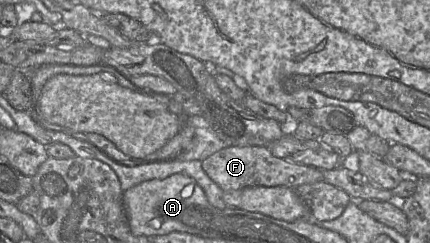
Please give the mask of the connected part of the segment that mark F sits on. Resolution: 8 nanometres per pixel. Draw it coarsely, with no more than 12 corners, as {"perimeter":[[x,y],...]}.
{"perimeter":[[228,146],[201,161],[223,191],[295,189],[320,169],[275,157],[267,146]]}

